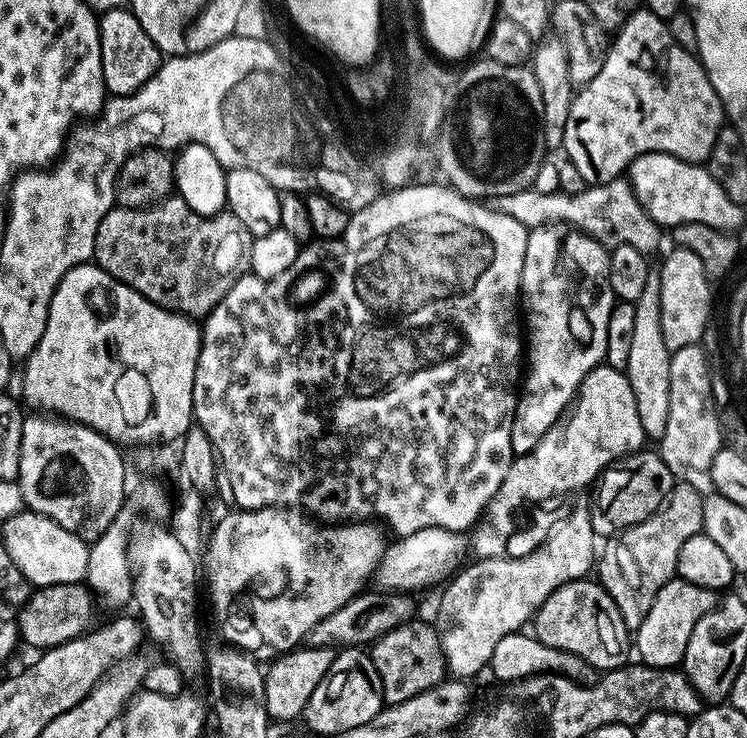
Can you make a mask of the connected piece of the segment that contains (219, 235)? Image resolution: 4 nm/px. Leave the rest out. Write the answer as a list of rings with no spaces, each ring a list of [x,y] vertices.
[[[173,194],[148,208],[112,207],[102,222],[98,222],[94,260],[115,280],[130,286],[150,302],[181,316],[203,318],[214,310],[214,306],[218,306],[218,302],[222,302],[222,298],[226,298],[234,282],[249,271],[248,259],[253,239],[250,230],[238,222],[234,213],[225,210],[217,216],[203,216],[190,210],[179,195]]]

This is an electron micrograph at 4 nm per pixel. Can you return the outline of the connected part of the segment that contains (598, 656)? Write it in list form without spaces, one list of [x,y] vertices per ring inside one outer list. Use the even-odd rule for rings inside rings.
[[[585,578],[575,580],[566,586],[558,586],[546,602],[538,609],[534,617],[534,635],[546,646],[565,651],[566,654],[576,655],[584,659],[592,670],[607,670],[609,668],[622,668],[630,660],[630,630],[626,622],[622,622],[622,614],[618,614],[618,606],[614,606],[614,598],[606,594],[606,590],[595,579]]]

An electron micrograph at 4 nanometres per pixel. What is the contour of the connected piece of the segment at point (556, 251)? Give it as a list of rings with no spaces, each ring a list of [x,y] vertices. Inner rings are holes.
[[[543,224],[529,231],[526,262],[520,275],[520,304],[526,325],[526,375],[516,401],[516,413],[510,430],[510,446],[516,456],[526,454],[546,438],[546,430],[554,426],[576,399],[580,383],[590,370],[601,367],[606,354],[606,326],[616,295],[610,290],[610,252],[598,246],[594,238],[566,224]]]

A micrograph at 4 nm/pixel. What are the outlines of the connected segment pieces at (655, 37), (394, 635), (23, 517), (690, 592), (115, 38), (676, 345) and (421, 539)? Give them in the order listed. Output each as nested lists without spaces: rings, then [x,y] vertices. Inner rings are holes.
[[[643,6],[637,8],[635,12],[631,12],[626,18],[626,22],[620,25],[618,31],[613,36],[616,37],[613,40],[611,37],[604,53],[602,70],[598,70],[597,76],[589,84],[583,85],[573,95],[572,105],[570,106],[570,118],[566,118],[566,134],[564,135],[562,151],[570,158],[570,162],[574,162],[574,167],[578,169],[578,174],[582,174],[585,185],[605,184],[611,180],[621,179],[627,173],[628,167],[634,162],[634,158],[638,158],[647,152],[670,154],[674,158],[685,160],[691,164],[707,161],[710,150],[714,150],[714,138],[718,138],[718,130],[725,127],[726,117],[724,114],[724,103],[718,98],[714,86],[710,86],[710,78],[700,64],[699,59],[682,46],[678,46],[678,42],[674,42],[674,38],[670,34],[665,20],[658,18],[658,14],[648,11]]]
[[[413,618],[382,634],[371,645],[370,655],[382,682],[385,705],[406,702],[406,698],[414,698],[414,694],[422,694],[422,690],[430,690],[430,686],[438,686],[446,678],[440,634],[429,621],[427,624]]]
[[[22,510],[3,524],[2,532],[2,547],[6,554],[10,554],[14,566],[18,566],[29,585],[45,588],[59,584],[79,584],[87,577],[89,541],[58,526],[58,522],[37,512]]]
[[[673,578],[658,590],[654,603],[646,618],[642,618],[642,626],[634,629],[634,652],[639,663],[649,664],[655,668],[675,668],[683,665],[686,654],[686,642],[690,642],[690,634],[694,626],[698,626],[698,618],[702,614],[710,614],[716,608],[718,596],[713,589],[694,586],[694,582],[686,582]]]
[[[127,7],[99,13],[100,41],[102,42],[102,74],[104,87],[112,96],[129,96],[143,86],[162,63],[158,46],[142,30],[142,22]]]
[[[672,246],[658,265],[660,293],[662,294],[662,338],[668,351],[682,350],[682,346],[700,344],[700,328],[704,328],[704,316],[708,316],[708,284],[704,284],[704,268],[698,254],[691,250]]]
[[[427,528],[393,539],[385,547],[382,558],[376,567],[374,584],[379,591],[397,594],[415,593],[415,588],[426,588],[430,584],[447,581],[461,567],[464,552],[469,551],[470,544],[461,533]]]

